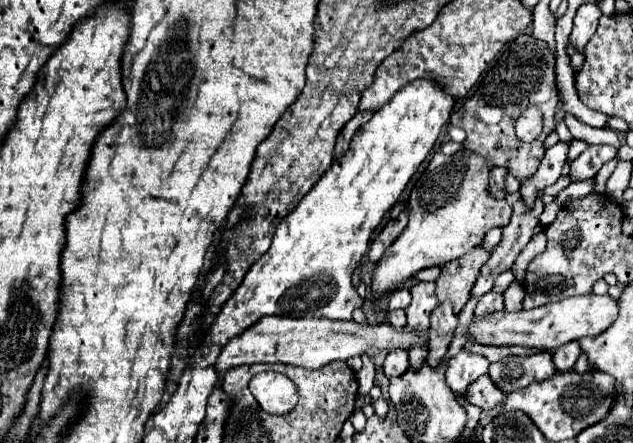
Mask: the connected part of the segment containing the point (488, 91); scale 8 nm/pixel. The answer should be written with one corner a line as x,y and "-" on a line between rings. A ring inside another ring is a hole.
520,35
518,41
508,45
508,49
494,61
482,79
472,97
468,97
454,113
450,123
458,125
466,131
464,147
472,149
494,161
498,167
506,167
516,179
526,181
540,165
544,155
544,139
556,129
554,111
558,105
556,91
556,71
554,71
554,55
550,53
544,41
536,41
532,35
-
536,105
544,113
544,131
530,145
518,141
514,133
514,123
526,107

